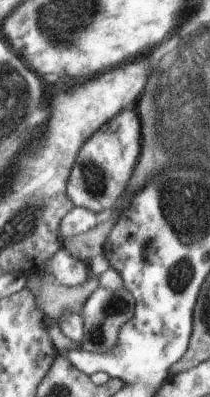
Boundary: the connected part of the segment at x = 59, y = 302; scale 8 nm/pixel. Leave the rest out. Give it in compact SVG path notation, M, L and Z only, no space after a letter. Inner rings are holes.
M50 274L45 277L32 275L26 283L26 287L38 296L38 303L45 315L57 323L69 312L81 314L87 298L90 298L99 286L99 275L91 275L88 280L74 282L72 286L59 283Z

